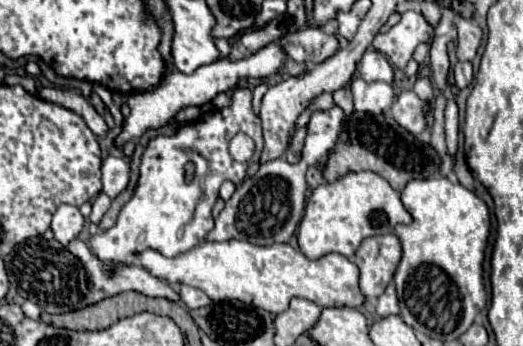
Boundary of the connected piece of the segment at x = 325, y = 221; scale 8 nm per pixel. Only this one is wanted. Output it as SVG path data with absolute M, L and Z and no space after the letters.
M348 172L336 182L314 188L298 226L298 246L310 260L330 252L352 258L364 238L392 234L396 224L406 222L410 222L410 214L402 206L400 194L382 176L374 172Z

